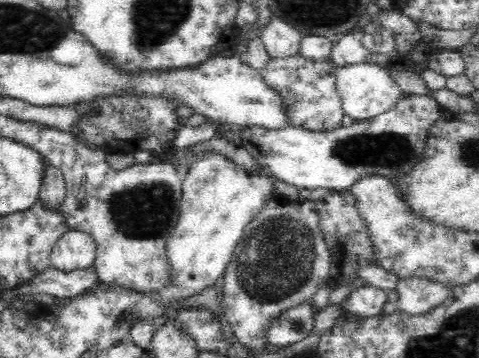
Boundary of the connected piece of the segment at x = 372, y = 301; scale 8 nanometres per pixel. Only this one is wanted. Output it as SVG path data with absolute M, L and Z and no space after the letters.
M367 285L352 291L346 300L344 310L348 314L360 317L377 317L383 313L386 302L387 295L384 289Z

